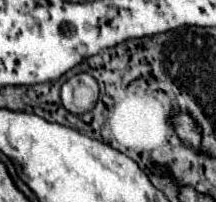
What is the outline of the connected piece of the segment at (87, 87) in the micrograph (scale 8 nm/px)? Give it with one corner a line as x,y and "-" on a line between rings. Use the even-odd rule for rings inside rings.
80,72
72,78
68,78
62,84
62,104
72,114
84,114
90,112
98,102
98,82
86,74

